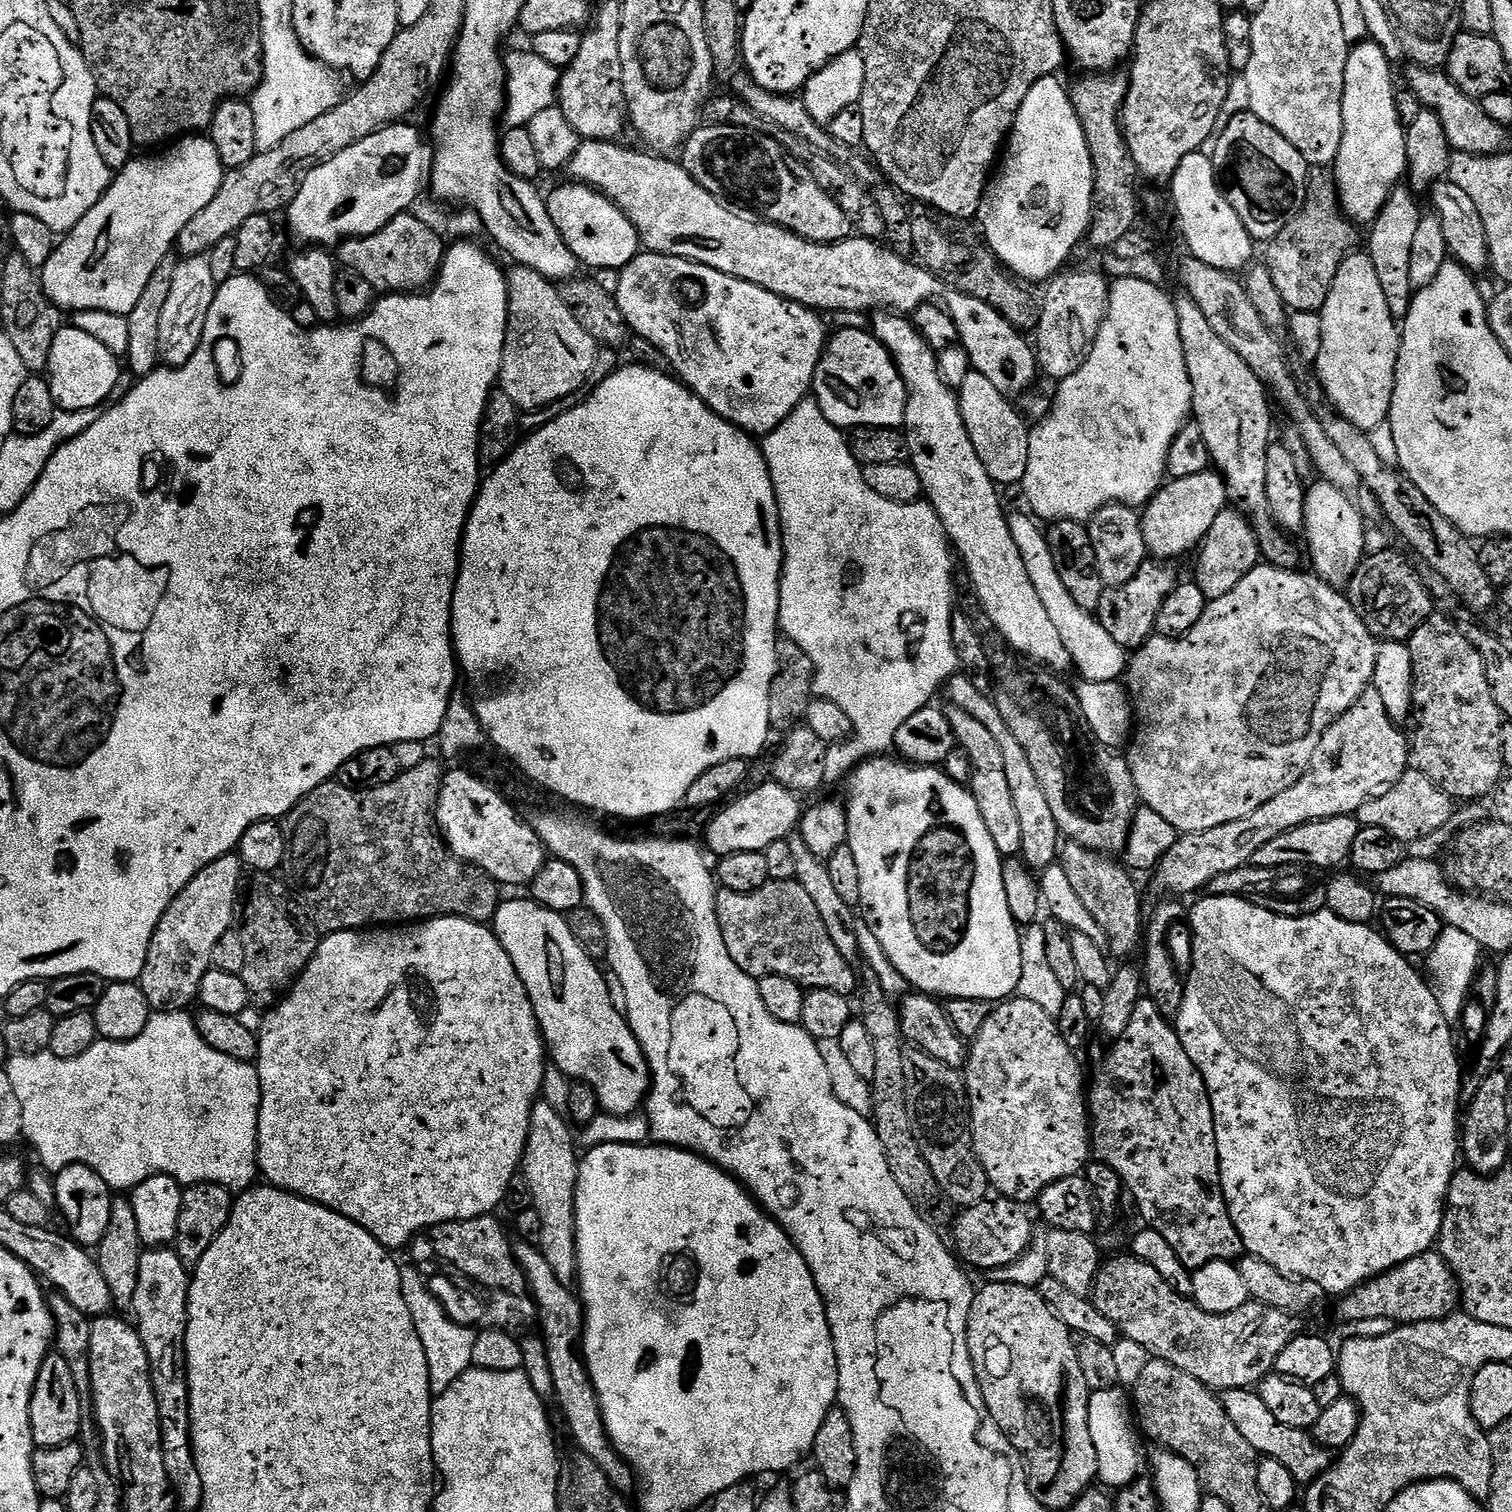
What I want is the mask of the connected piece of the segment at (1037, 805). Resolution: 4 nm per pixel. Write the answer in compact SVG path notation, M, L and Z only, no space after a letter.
M962 674L949 678L946 685L947 692L949 698L952 699L951 703L955 707L966 710L970 718L978 718L978 722L982 722L982 726L990 730L990 735L998 741L998 746L1002 749L1007 785L1010 786L1010 798L1014 800L1014 810L1018 813L1018 823L1022 829L1020 856L1024 864L1032 870L1043 870L1057 863L1058 853L1062 847L1060 827L1058 822L1054 822L1054 813L1050 811L1050 805L1046 803L1046 794L1038 782L1038 777L1034 775L1034 769L1030 767L1030 758L1026 755L1026 750L1022 750L1022 745L1018 743L1018 738L1014 738L1010 726L1002 722L1002 714L998 710L995 699L989 693L974 687L974 682L970 682L970 678Z

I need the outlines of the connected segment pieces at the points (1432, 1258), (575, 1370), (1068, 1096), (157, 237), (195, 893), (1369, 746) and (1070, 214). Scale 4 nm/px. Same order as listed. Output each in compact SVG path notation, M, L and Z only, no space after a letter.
M1429 1250L1410 1258L1410 1262L1402 1262L1375 1280L1360 1284L1337 1304L1340 1305L1336 1312L1348 1326L1367 1320L1393 1320L1397 1326L1417 1324L1453 1315L1460 1304L1460 1286L1452 1267L1443 1260L1439 1251Z
M520 1242L515 1245L514 1251L518 1266L524 1272L528 1288L532 1292L532 1298L536 1301L538 1332L545 1344L551 1377L554 1378L554 1404L560 1407L560 1412L568 1423L568 1432L572 1435L573 1442L580 1447L579 1455L590 1457L617 1492L628 1494L632 1484L634 1488L633 1470L616 1453L606 1434L598 1394L592 1385L588 1367L584 1364L582 1355L584 1305L580 1303L579 1295L569 1285L558 1282L558 1274L554 1274L550 1262L546 1262L539 1247Z
M1008 998L997 1003L993 1007L989 1017L986 1018L978 1034L970 1040L968 1058L964 1061L962 1075L964 1087L968 1090L968 1102L970 1105L970 1127L972 1130L972 1141L978 1162L986 1174L989 1185L996 1188L1001 1197L1006 1200L1019 1200L1021 1202L1035 1201L1054 1182L1062 1178L1070 1178L1085 1171L1090 1160L1090 1113L1086 1099L1086 1080L1084 1084L1084 1072L1076 1061L1077 1053L1063 1041L1059 1033L1057 1017L1046 1014L1046 1010L1034 1006L1034 1002L1021 1000L1019 998Z
M193 134L177 139L171 147L164 151L168 150L169 152L164 152L161 156L144 154L141 160L139 158L129 160L124 168L119 169L113 175L112 185L104 191L100 201L88 211L86 218L82 218L82 222L78 222L78 226L71 228L63 239L57 243L55 250L52 251L50 258L42 269L44 293L47 294L49 300L52 301L57 309L63 310L65 308L68 314L98 310L99 312L109 312L110 314L127 317L130 314L130 310L134 310L134 305L138 303L138 298L142 298L142 290L146 290L146 282L150 282L154 270L158 270L162 260L173 251L176 239L182 234L186 222L190 222L190 218L194 218L194 214L198 214L198 210L204 209L210 202L210 198L214 198L214 194L218 194L218 190L224 181L226 169L224 163L218 158L218 150L214 150L214 142L211 138L204 134Z
M229 854L210 862L200 871L190 883L186 885L170 902L166 914L158 922L154 930L154 938L150 942L150 950L146 958L146 966L139 978L142 994L146 994L148 1005L152 1007L153 1013L157 1012L182 1012L191 1009L191 1004L197 1003L200 995L200 983L202 978L212 967L214 958L214 945L218 938L226 934L233 927L238 916L236 900L240 896L240 885L245 879L246 869L239 855Z
M1368 687L1358 702L1322 734L1322 742L1318 742L1310 766L1296 785L1282 790L1278 798L1270 798L1266 806L1258 806L1246 820L1226 822L1226 826L1214 826L1214 830L1177 835L1174 846L1155 869L1157 890L1168 892L1164 894L1172 898L1184 898L1180 896L1188 896L1199 888L1207 889L1211 880L1220 874L1251 865L1254 854L1258 854L1266 842L1274 842L1278 834L1286 834L1291 828L1315 820L1351 816L1366 802L1382 798L1410 768L1409 737L1404 737L1396 728L1399 728L1397 721L1386 714L1382 694Z
M1056 76L1042 78L1030 94L1026 94L1006 141L1006 151L1002 156L1004 169L1001 172L999 169L991 177L984 190L984 201L980 204L979 219L984 220L987 247L1009 273L1024 282L1051 281L1067 265L1064 263L1071 258L1072 251L1079 246L1080 240L1082 244L1087 237L1094 211L1095 174L1090 150L1087 149L1086 137L1079 125L1069 89L1058 81Z

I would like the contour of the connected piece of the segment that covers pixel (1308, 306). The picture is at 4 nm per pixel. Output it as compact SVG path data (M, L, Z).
M1316 166L1309 171L1306 182L1306 202L1302 210L1272 240L1267 241L1268 260L1266 267L1270 270L1270 278L1274 278L1274 287L1282 294L1282 302L1293 313L1317 312L1323 308L1330 294L1330 286L1334 286L1334 278L1346 257L1353 255L1356 244L1357 225L1344 214L1340 205L1340 195L1336 192L1336 177L1328 166Z

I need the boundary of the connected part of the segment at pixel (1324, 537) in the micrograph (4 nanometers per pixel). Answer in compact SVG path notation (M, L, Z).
M1319 482L1307 489L1306 510L1304 511L1303 535L1308 535L1308 552L1312 555L1315 575L1333 586L1346 586L1352 575L1364 561L1368 536L1364 533L1366 521L1356 501L1347 492L1333 484Z

